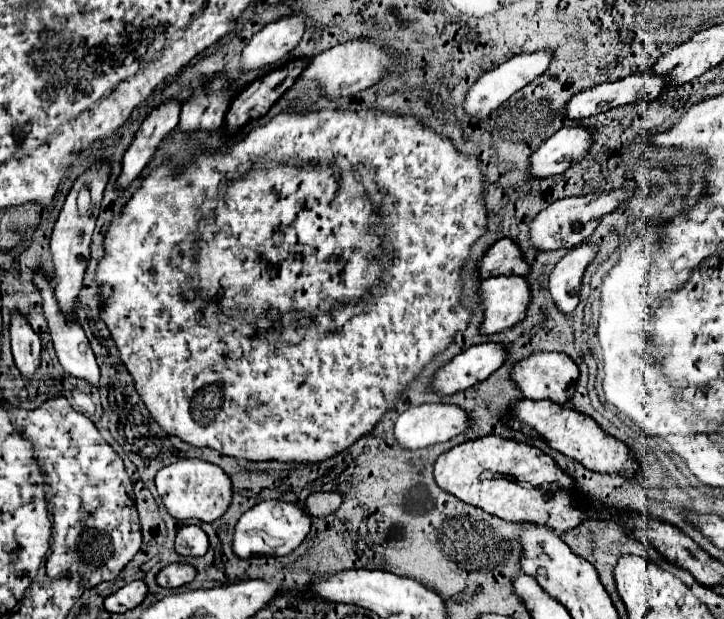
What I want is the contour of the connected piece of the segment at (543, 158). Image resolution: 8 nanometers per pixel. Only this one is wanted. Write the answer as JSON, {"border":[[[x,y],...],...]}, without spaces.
{"border":[[[562,127],[546,139],[532,155],[530,175],[536,179],[564,173],[588,157],[594,143],[594,131],[588,127]]]}

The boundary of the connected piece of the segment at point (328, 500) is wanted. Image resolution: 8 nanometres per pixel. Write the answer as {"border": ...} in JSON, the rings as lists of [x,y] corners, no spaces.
{"border":[[[312,493],[306,499],[306,507],[312,517],[332,515],[340,507],[340,503],[342,503],[342,495],[338,493]]]}

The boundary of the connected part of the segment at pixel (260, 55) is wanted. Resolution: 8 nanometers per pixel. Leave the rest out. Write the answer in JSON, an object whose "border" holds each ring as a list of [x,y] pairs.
{"border":[[[292,13],[288,17],[264,25],[242,53],[244,69],[262,69],[268,63],[280,61],[300,43],[302,33],[304,19],[300,13]]]}

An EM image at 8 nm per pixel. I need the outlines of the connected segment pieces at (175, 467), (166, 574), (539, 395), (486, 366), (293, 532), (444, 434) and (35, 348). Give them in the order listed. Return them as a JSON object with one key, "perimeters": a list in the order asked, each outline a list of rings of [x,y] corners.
{"perimeters":[[[[182,459],[164,467],[156,475],[156,487],[168,513],[174,519],[198,519],[210,523],[220,519],[232,503],[230,477],[218,465],[202,459]]],[[[172,563],[172,565],[166,565],[158,573],[156,581],[158,581],[160,587],[172,589],[172,587],[182,587],[182,585],[190,583],[194,577],[196,577],[196,569],[192,565],[188,565],[188,563]]],[[[534,353],[534,355],[522,359],[514,367],[512,377],[518,383],[518,387],[522,389],[526,399],[534,399],[534,401],[548,399],[558,405],[568,405],[570,399],[574,397],[574,387],[576,387],[574,381],[578,381],[580,369],[566,353]]],[[[482,343],[482,345],[474,345],[466,351],[462,351],[458,357],[454,357],[448,365],[440,367],[432,379],[432,389],[444,395],[452,395],[456,391],[474,387],[474,383],[480,383],[484,379],[488,379],[496,369],[500,369],[506,361],[506,347],[502,347],[500,343]]],[[[262,501],[240,517],[234,533],[234,553],[242,559],[250,555],[288,555],[304,541],[310,527],[312,517],[300,505],[286,501]]],[[[426,403],[426,405],[410,407],[398,417],[394,427],[394,437],[406,449],[420,449],[434,443],[446,443],[448,439],[462,435],[468,429],[470,429],[470,415],[462,407],[448,403]]],[[[12,315],[10,339],[12,339],[12,355],[16,367],[24,377],[34,375],[40,365],[40,337],[30,327],[30,323],[22,319],[22,315]]]]}

